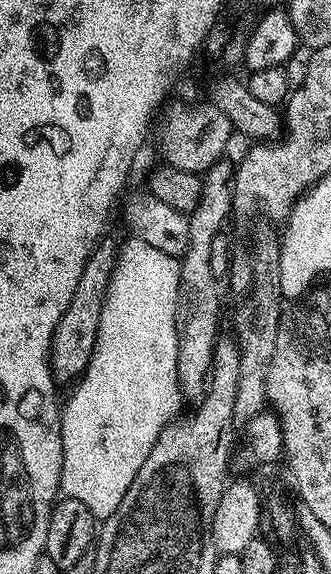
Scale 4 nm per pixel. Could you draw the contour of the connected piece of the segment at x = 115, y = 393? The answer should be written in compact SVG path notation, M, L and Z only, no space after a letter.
M129 237L127 241L125 246L119 247L116 255L116 267L110 276L110 288L106 288L106 300L102 304L102 320L98 324L98 336L92 358L88 362L88 367L84 369L84 373L75 383L75 386L77 385L76 391L69 396L68 402L66 398L60 412L60 431L62 432L62 448L64 449L60 489L63 497L82 500L82 504L86 504L86 508L90 508L93 518L97 520L109 518L118 508L118 504L122 504L122 496L126 496L126 488L130 488L130 484L134 484L134 476L138 476L138 468L142 468L142 464L146 464L146 456L150 456L150 448L154 448L162 428L166 428L168 423L181 413L182 395L178 380L180 327L176 321L176 305L180 295L180 259L166 256L166 252L153 248L141 238Z

